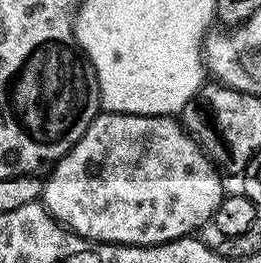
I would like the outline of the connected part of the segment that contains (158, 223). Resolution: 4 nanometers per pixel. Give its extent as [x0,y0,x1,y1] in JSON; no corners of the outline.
[42,111,226,246]

